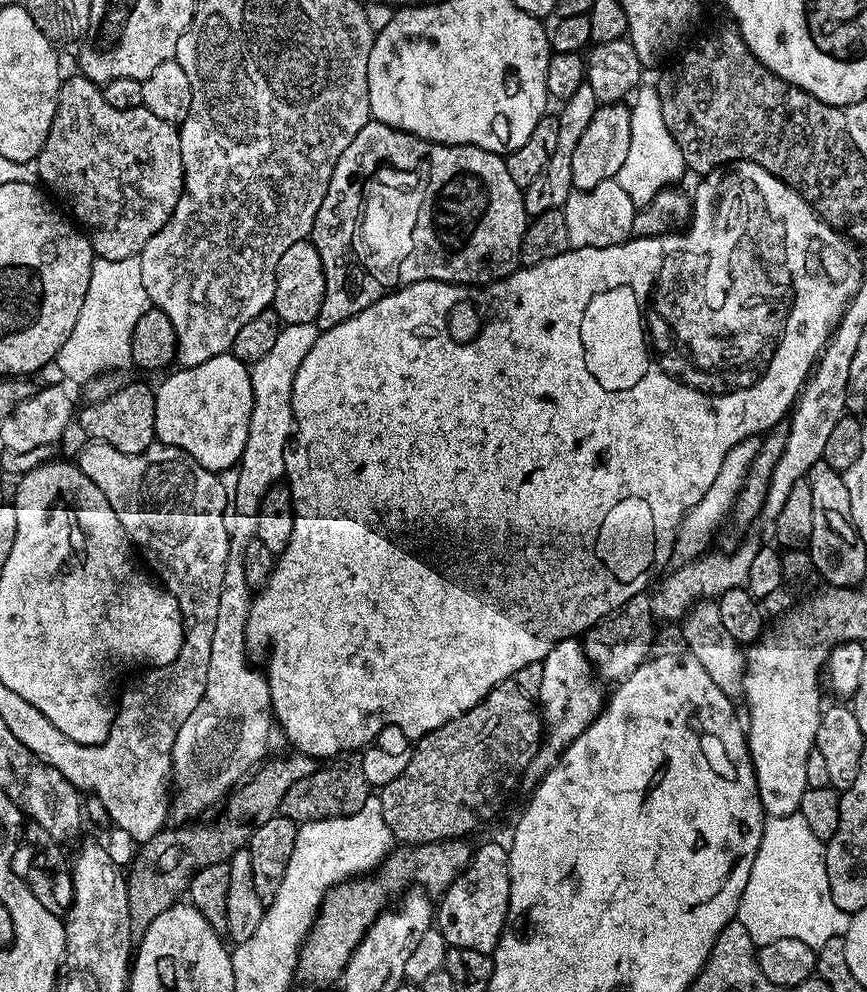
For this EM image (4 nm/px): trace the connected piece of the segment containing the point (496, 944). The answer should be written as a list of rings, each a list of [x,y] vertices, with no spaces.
[[[484,844],[477,847],[450,887],[444,889],[434,908],[434,924],[448,946],[493,953],[500,947],[500,936],[510,906],[510,862],[507,847]]]

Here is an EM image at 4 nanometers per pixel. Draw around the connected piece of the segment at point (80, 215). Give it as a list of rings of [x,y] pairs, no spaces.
[[[73,74],[61,83],[56,117],[42,150],[36,155],[34,172],[38,180],[40,176],[39,183],[72,211],[71,219],[82,229],[93,253],[101,260],[139,257],[146,242],[150,242],[174,214],[174,206],[178,206],[178,198],[184,189],[182,146],[177,125],[158,118],[158,114],[143,106],[114,110],[114,106],[106,102],[103,91],[79,74]]]

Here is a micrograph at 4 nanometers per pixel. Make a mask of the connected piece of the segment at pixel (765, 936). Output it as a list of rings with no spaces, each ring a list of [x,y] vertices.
[[[799,814],[765,819],[762,842],[750,870],[750,882],[742,890],[736,919],[746,926],[752,943],[763,946],[782,938],[798,938],[817,950],[848,929],[849,913],[834,906],[824,861],[825,841],[814,838],[806,818]]]

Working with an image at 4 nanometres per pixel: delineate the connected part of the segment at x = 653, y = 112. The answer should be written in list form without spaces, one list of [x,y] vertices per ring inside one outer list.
[[[648,86],[637,87],[634,93],[634,101],[631,105],[632,117],[630,118],[630,150],[626,154],[626,162],[622,162],[622,170],[618,170],[616,181],[622,186],[622,190],[626,190],[626,194],[630,194],[630,202],[634,202],[638,206],[648,204],[656,197],[656,193],[662,189],[675,185],[680,175],[685,175],[684,159],[682,158],[682,150],[674,142],[674,138],[670,134],[667,122],[662,118],[662,110],[660,109],[660,99],[656,93],[655,87]]]

